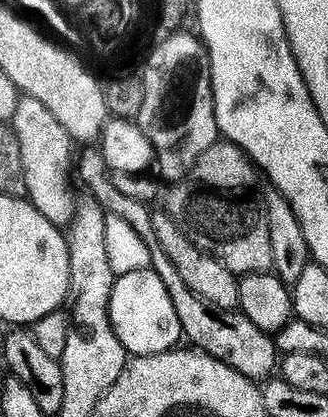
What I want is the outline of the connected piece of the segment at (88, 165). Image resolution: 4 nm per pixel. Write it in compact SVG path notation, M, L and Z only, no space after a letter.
M84 147L79 150L78 177L79 180L81 177L86 181L92 191L91 196L99 201L109 214L121 216L141 237L149 252L150 268L162 279L163 286L169 292L170 302L174 305L174 312L178 315L178 323L181 325L181 334L185 338L189 337L192 340L189 342L200 352L209 353L214 359L226 363L230 369L246 375L252 381L260 383L271 378L278 369L278 350L273 334L250 323L250 319L246 319L246 315L240 312L239 308L219 309L206 303L198 295L194 295L190 287L186 287L186 282L180 278L174 263L170 263L166 251L162 251L158 238L154 236L153 210L145 202L123 193L99 148Z

